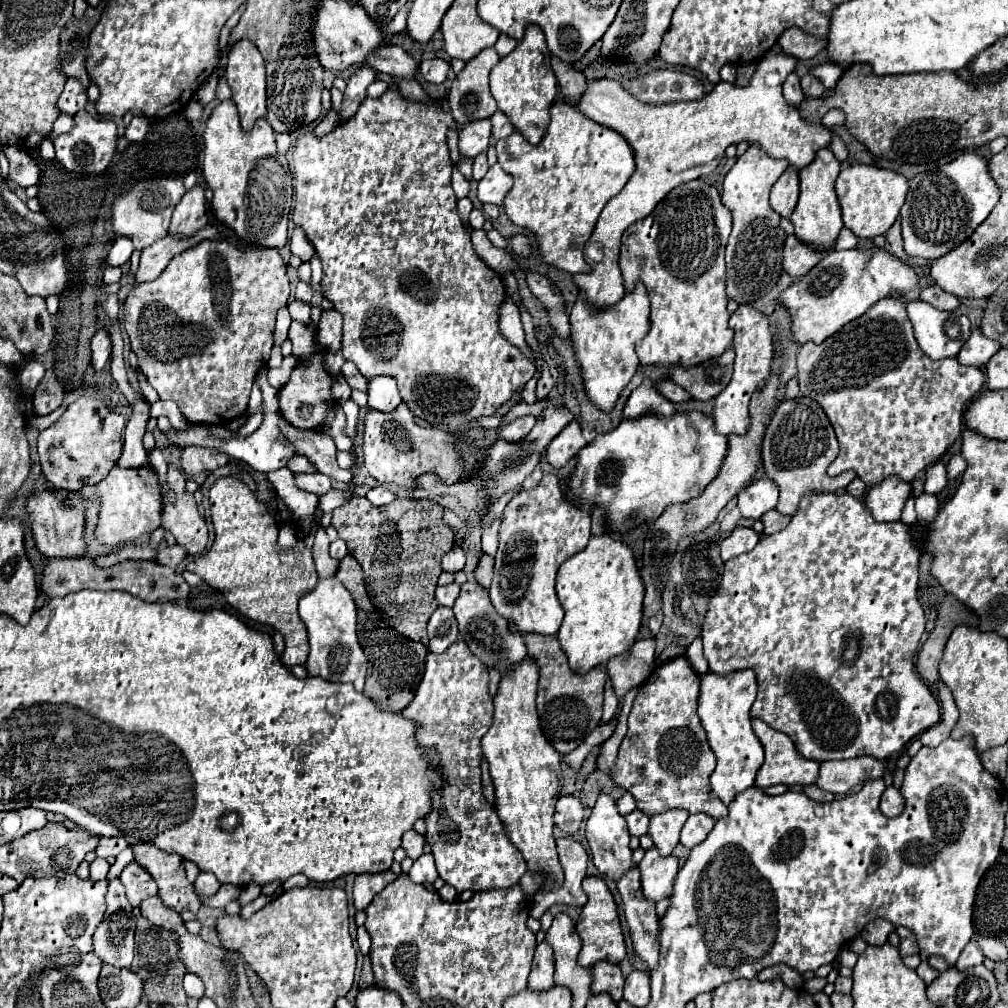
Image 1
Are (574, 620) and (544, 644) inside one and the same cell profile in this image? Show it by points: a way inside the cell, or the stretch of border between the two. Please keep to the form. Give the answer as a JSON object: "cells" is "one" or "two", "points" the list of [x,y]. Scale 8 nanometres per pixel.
{"cells":"two","points":[[556,635],[561,649],[563,649],[568,657],[573,673],[584,675],[593,667],[605,667]]}

